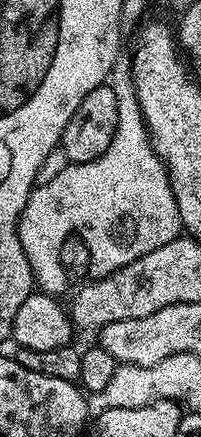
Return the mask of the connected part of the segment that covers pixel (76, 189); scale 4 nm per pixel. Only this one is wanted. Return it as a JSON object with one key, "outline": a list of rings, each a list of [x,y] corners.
{"outline":[[[122,61],[115,66],[112,86],[118,98],[118,124],[116,133],[112,133],[112,145],[108,145],[108,149],[100,157],[96,157],[96,161],[67,162],[66,167],[53,181],[48,181],[48,185],[35,186],[18,222],[20,245],[34,270],[34,282],[48,295],[61,296],[61,291],[66,287],[66,267],[74,263],[70,255],[62,259],[69,243],[86,250],[86,271],[90,274],[89,278],[95,280],[116,273],[121,267],[127,267],[132,261],[144,257],[144,253],[160,249],[160,245],[168,245],[168,241],[179,238],[184,231],[180,209],[176,209],[176,197],[172,193],[170,175],[150,142],[150,134],[146,131],[146,122],[138,98],[134,96],[134,80],[129,62]]]}

